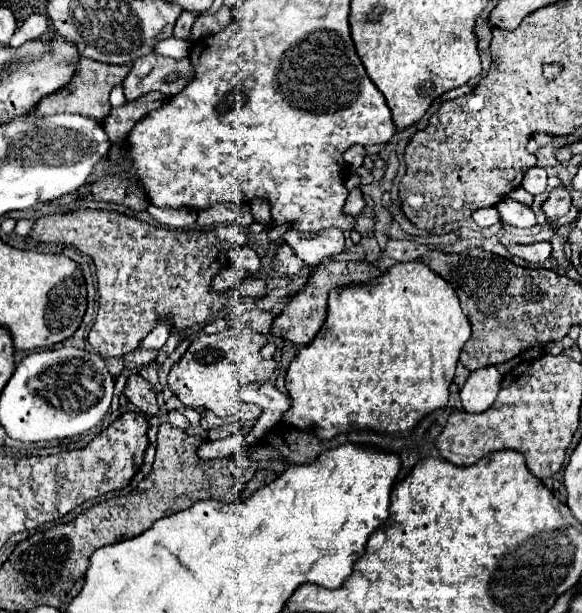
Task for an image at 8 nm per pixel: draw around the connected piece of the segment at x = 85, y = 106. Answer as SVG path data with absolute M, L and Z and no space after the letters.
M82 58L72 82L66 88L42 98L40 104L32 112L34 112L34 116L70 112L70 114L80 114L80 116L88 116L88 118L94 118L94 120L102 120L110 114L110 108L112 108L110 100L108 100L110 90L116 84L120 84L126 78L128 72L130 72L130 66L110 66L110 64L100 64L96 60Z

